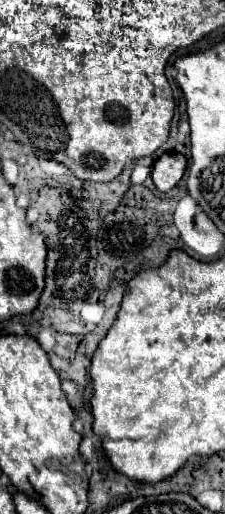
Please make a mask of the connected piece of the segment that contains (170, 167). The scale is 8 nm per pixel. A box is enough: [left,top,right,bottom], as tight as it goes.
[152,152,186,192]

